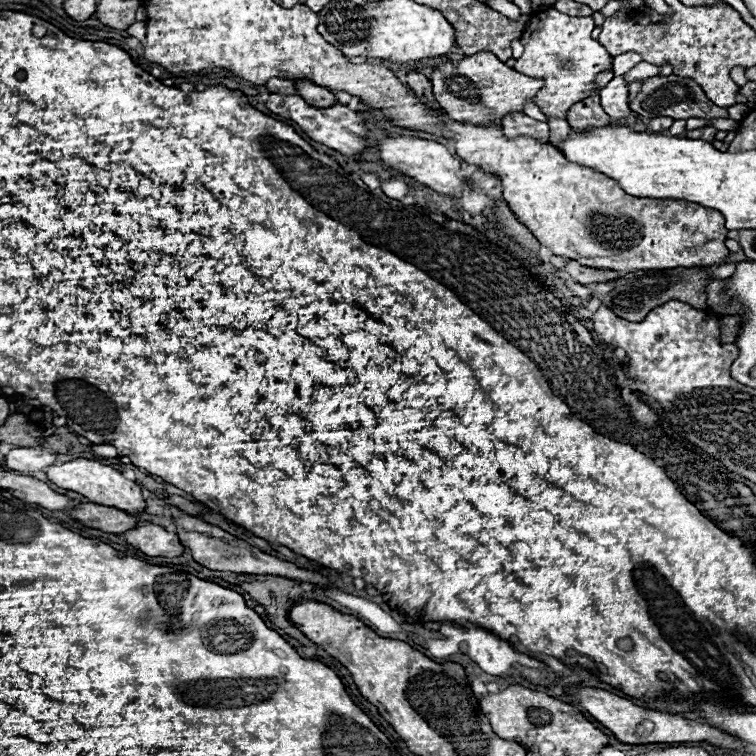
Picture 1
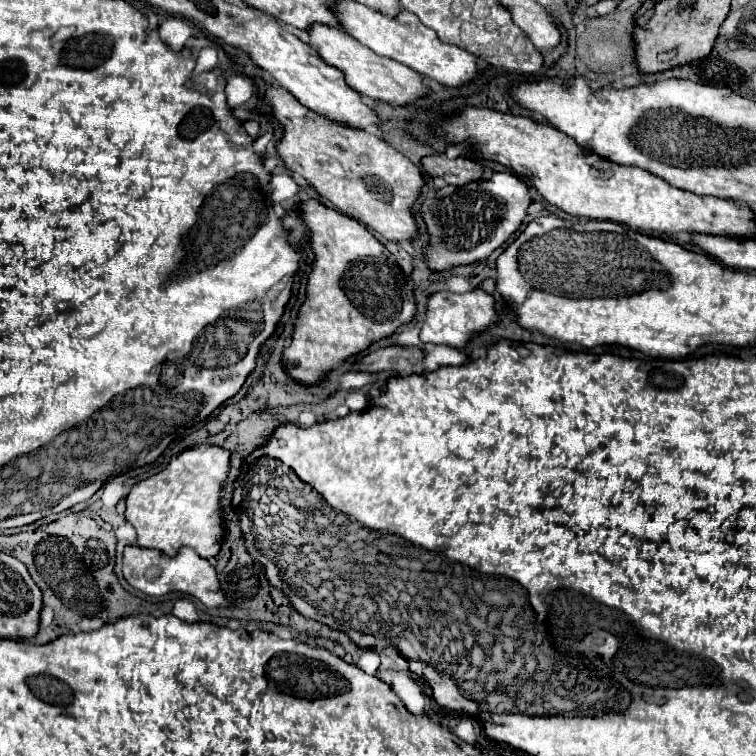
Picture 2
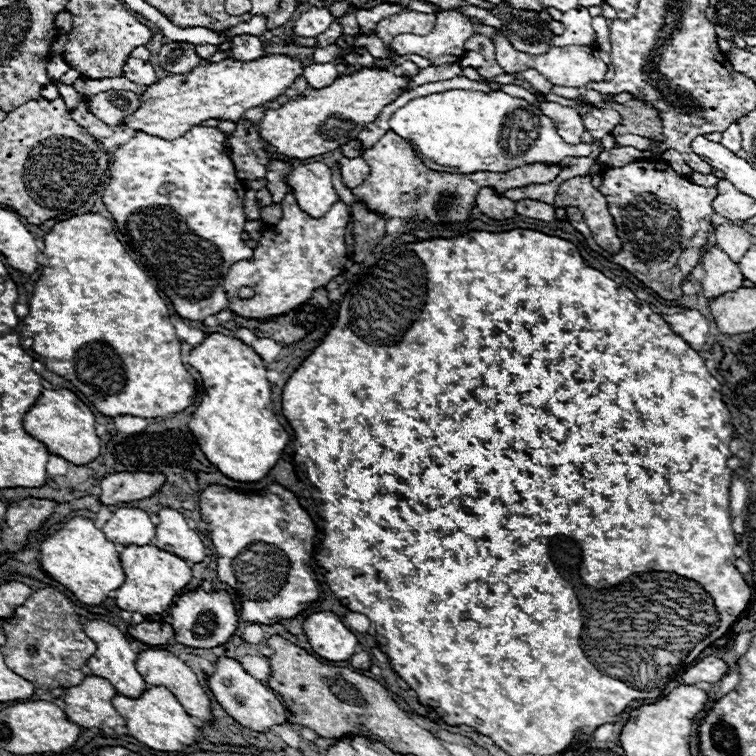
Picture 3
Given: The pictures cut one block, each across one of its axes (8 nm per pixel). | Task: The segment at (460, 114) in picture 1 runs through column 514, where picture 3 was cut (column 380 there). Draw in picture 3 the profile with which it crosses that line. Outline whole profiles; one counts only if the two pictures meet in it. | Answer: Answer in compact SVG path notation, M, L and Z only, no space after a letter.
M360 70L352 76L340 76L326 88L308 90L304 96L298 96L286 104L282 104L276 110L266 110L260 124L258 124L258 132L266 144L270 144L278 154L282 154L286 158L304 160L304 158L320 156L320 154L332 152L338 146L354 140L356 134L366 128L366 124L374 122L374 118L380 114L380 110L386 104L396 100L406 90L408 82L410 82L410 78L394 76L390 70Z

